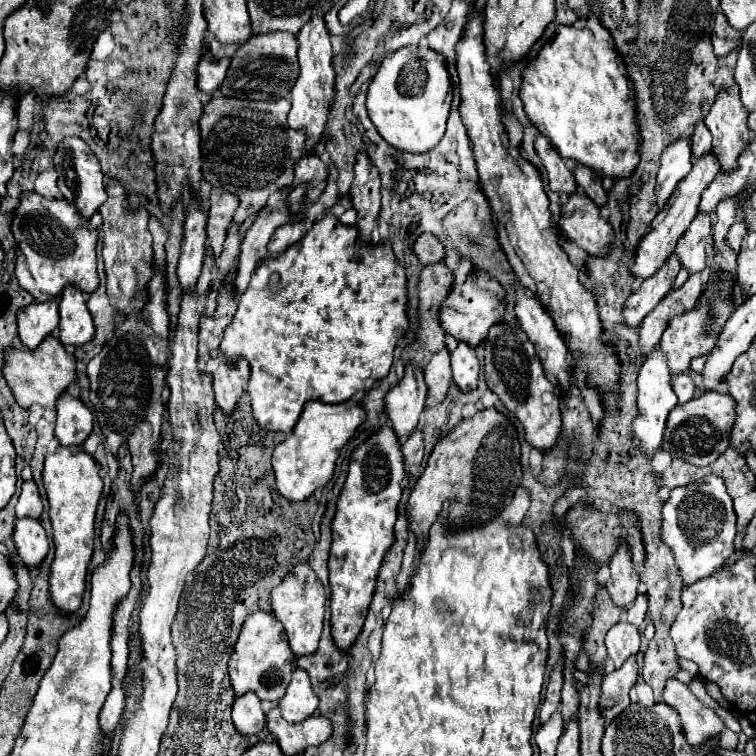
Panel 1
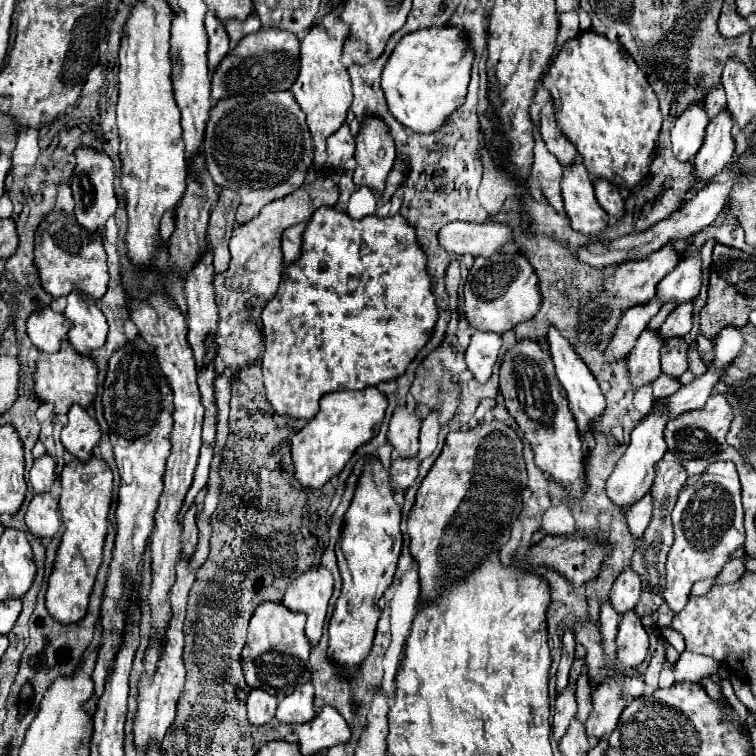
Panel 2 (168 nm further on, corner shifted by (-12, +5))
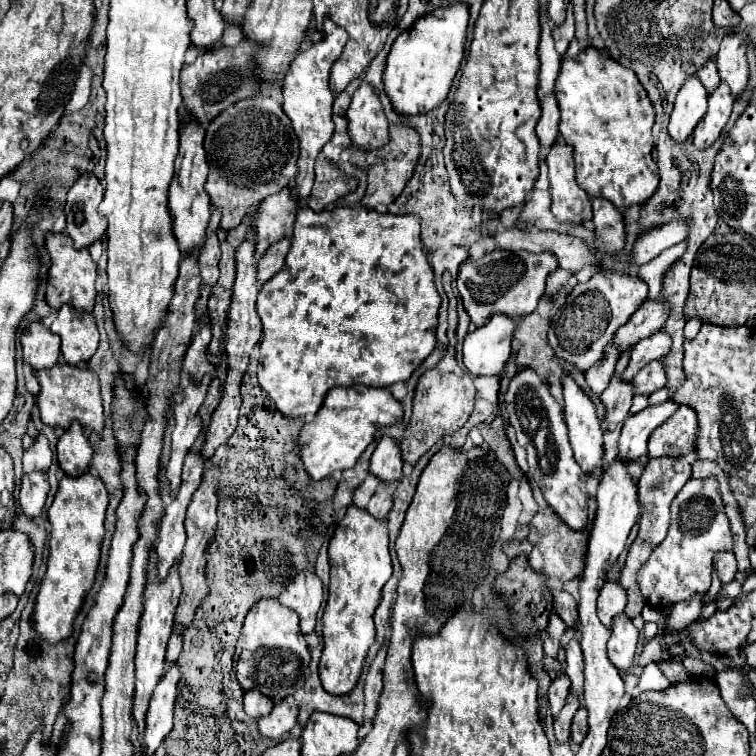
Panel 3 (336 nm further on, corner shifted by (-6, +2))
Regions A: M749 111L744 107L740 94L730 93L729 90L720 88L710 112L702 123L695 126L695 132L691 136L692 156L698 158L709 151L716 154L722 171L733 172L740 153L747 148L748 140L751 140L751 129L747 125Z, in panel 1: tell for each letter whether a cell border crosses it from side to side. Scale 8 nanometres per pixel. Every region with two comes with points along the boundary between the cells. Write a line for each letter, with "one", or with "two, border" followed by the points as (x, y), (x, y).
A: two, border (702, 123), (706, 125), (712, 137), (711, 147), (713, 150)

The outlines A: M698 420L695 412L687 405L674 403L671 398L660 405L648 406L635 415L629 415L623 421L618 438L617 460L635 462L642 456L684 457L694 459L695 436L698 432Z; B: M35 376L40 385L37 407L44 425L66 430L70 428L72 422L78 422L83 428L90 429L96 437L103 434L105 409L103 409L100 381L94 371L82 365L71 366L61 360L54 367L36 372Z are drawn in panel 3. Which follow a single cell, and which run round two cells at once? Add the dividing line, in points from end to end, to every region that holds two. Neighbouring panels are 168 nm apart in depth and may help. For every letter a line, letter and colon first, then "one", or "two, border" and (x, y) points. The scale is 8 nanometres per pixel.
A: two, border (680, 406), (649, 435), (647, 455)
B: one

